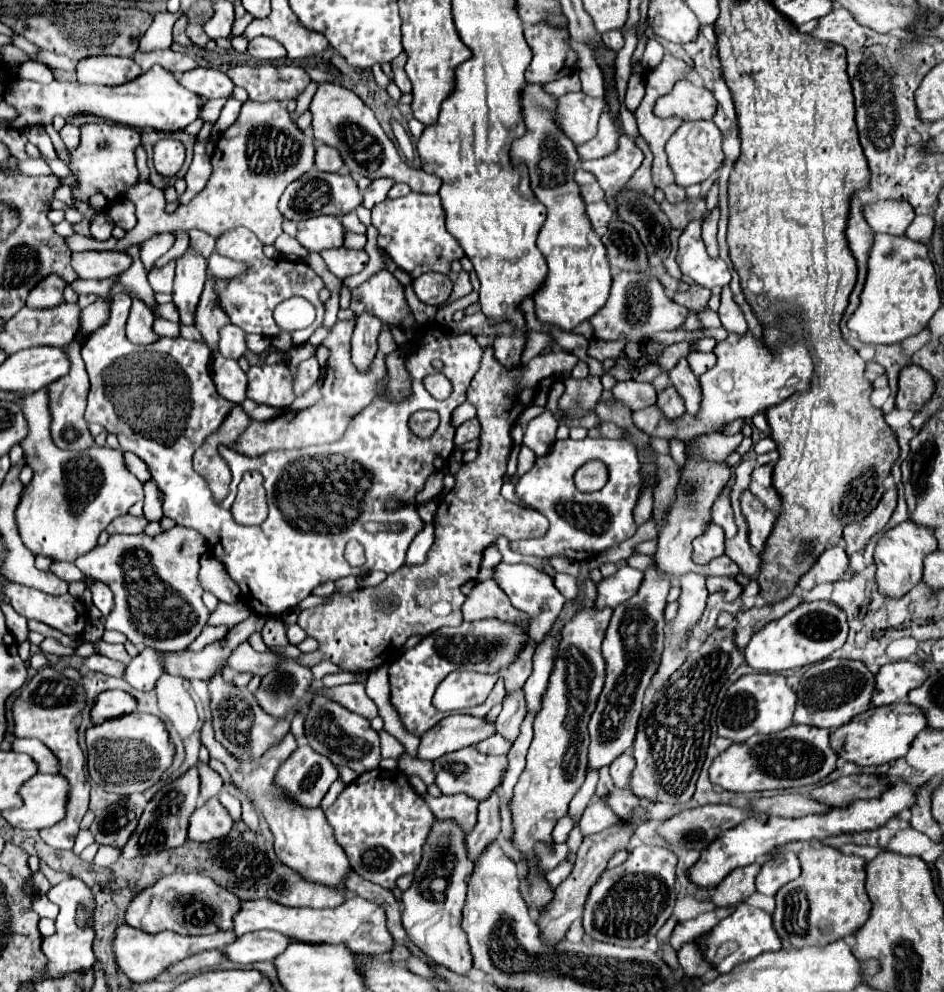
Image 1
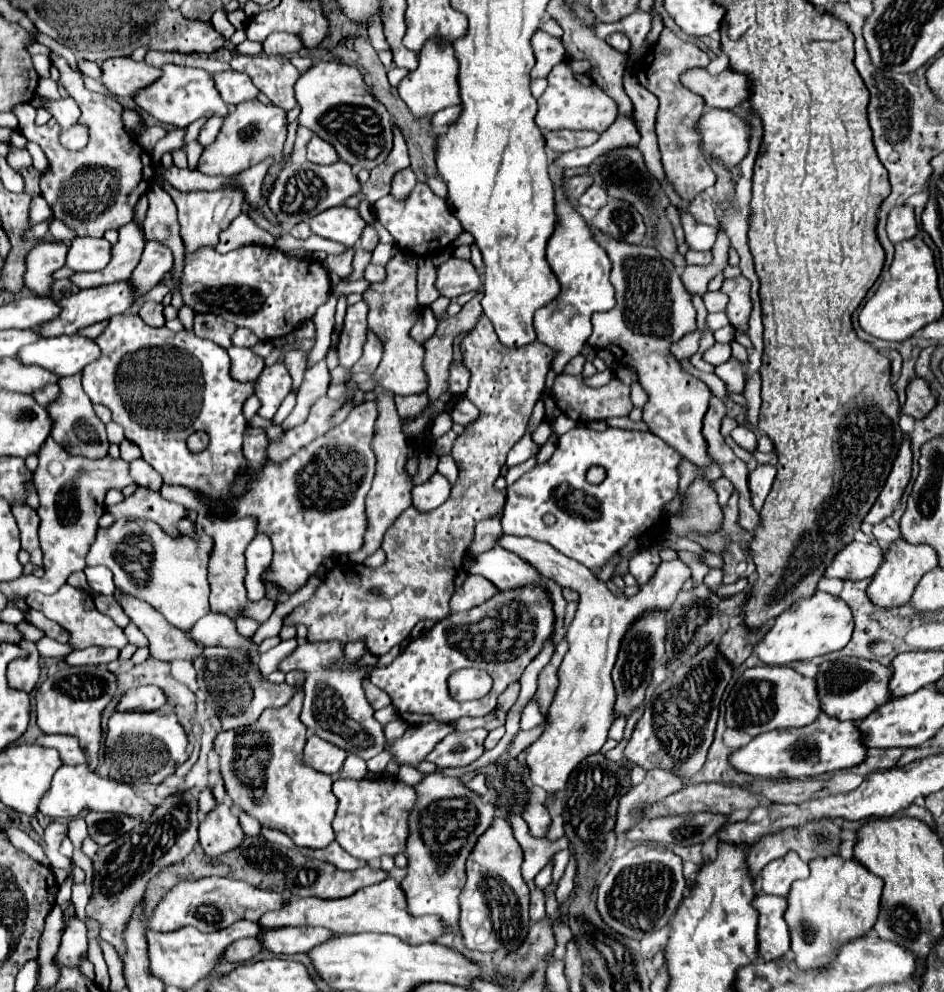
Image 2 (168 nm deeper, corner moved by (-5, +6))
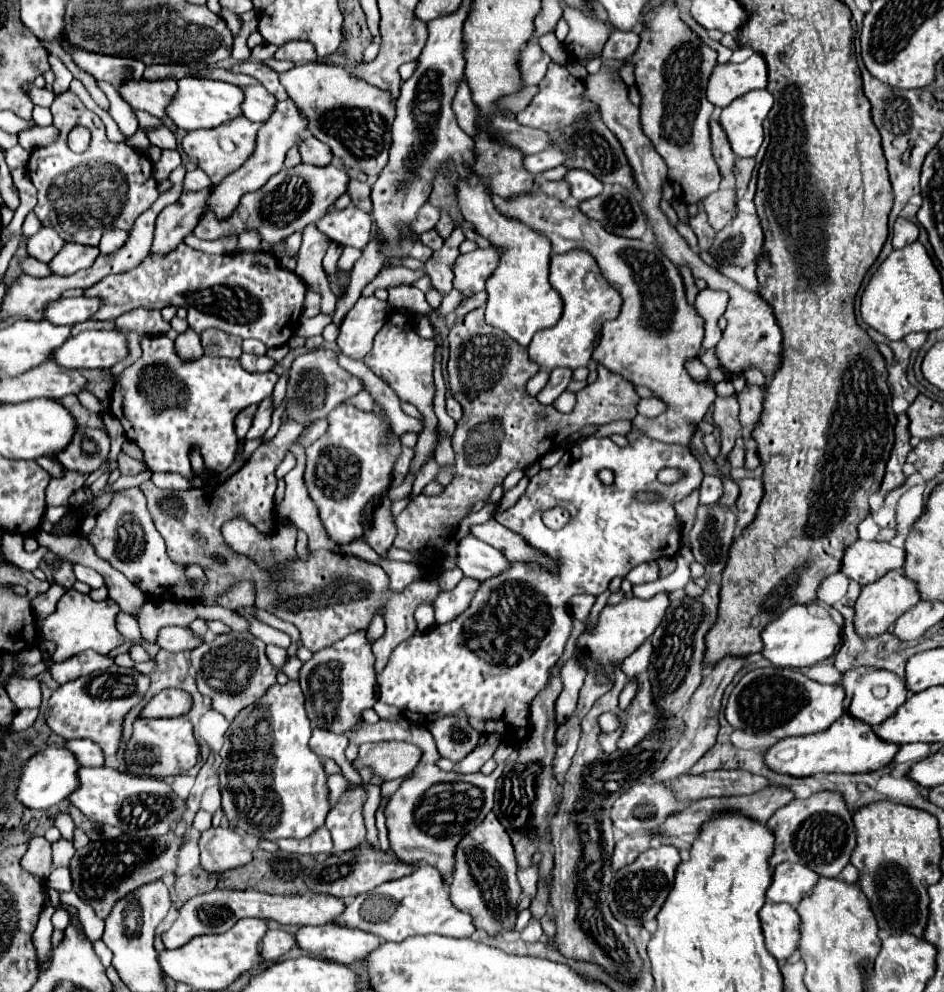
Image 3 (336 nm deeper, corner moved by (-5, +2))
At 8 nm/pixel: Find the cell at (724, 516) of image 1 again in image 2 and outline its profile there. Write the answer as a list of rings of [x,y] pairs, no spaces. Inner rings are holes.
[[[720,477],[720,479],[712,481],[712,487],[714,487],[716,495],[718,495],[718,503],[720,503],[720,505],[726,505],[726,501],[730,499],[730,495],[734,493],[732,483],[730,483],[726,477]]]

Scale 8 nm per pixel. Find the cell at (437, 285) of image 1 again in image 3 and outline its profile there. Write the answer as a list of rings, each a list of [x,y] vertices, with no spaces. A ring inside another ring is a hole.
[[[494,247],[460,255],[454,263],[454,289],[460,291],[462,297],[484,291],[484,283],[498,265],[498,259],[500,251]]]

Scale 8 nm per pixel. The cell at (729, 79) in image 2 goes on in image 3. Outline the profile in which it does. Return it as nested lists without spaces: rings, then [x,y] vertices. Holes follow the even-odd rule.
[[[754,53],[744,63],[716,65],[706,87],[706,97],[716,107],[726,107],[748,91],[766,89],[766,63],[762,55]]]

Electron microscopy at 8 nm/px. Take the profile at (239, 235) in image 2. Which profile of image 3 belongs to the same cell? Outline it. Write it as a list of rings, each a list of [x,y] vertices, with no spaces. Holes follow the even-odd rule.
[[[188,235],[184,243],[194,247],[194,249],[200,249],[204,253],[232,253],[232,251],[236,251],[238,237],[236,235],[226,235],[226,237],[214,239],[214,241],[206,241],[206,239],[200,239],[196,235]]]

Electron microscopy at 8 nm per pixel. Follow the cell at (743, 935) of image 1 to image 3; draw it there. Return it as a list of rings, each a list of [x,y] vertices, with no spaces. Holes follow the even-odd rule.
[[[766,901],[760,909],[760,921],[764,931],[766,949],[784,961],[796,951],[798,941],[798,913],[788,903]]]

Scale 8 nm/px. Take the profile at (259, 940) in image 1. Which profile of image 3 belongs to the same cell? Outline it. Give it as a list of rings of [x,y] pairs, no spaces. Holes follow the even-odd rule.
[[[334,923],[300,927],[296,931],[296,945],[316,957],[324,957],[336,963],[354,963],[366,957],[380,939],[358,929],[344,929]]]

